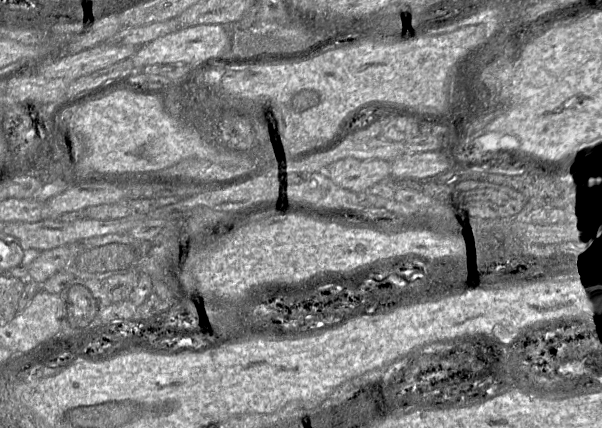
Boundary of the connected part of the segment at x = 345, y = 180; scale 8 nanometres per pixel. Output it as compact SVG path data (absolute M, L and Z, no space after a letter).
M348 157L330 164L324 171L334 184L353 192L361 192L384 179L389 179L391 164L384 160Z

